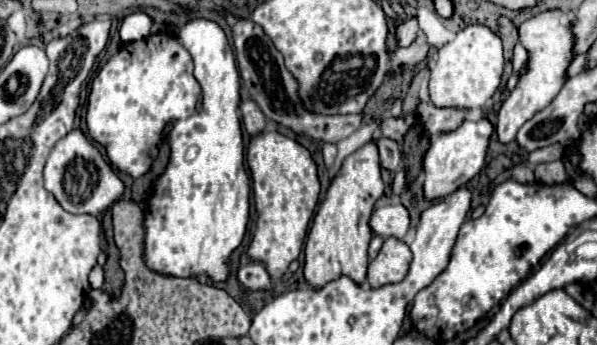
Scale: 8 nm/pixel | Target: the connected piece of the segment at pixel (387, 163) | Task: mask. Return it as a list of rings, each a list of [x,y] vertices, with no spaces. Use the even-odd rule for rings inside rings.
[[[381,137],[377,139],[377,147],[379,147],[379,159],[381,159],[381,167],[385,167],[387,171],[395,171],[401,163],[401,151],[399,145],[393,139]]]

